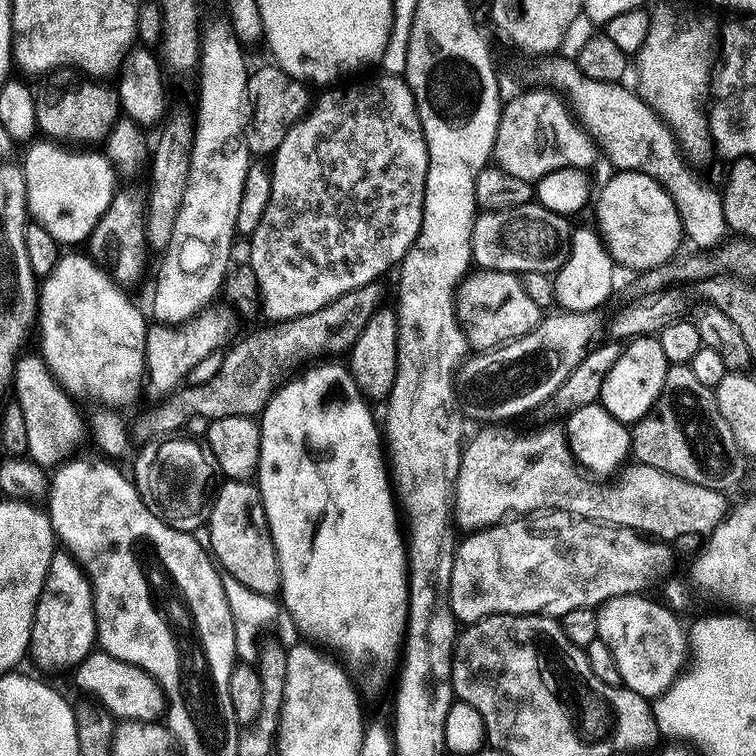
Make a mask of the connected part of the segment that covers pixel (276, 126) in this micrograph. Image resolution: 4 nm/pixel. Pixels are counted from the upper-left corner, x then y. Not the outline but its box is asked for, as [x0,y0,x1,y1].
[248,68,310,157]

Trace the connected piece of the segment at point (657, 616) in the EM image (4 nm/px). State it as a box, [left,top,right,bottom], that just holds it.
[596,594,690,698]

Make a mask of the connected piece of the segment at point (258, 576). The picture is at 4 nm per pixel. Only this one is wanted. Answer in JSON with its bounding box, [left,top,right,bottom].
[207,479,280,598]

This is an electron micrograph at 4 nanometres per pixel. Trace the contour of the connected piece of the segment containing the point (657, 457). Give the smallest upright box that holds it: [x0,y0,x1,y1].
[630,364,745,493]

